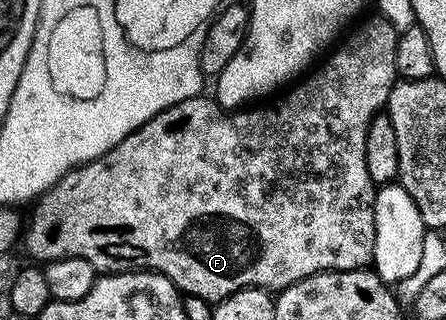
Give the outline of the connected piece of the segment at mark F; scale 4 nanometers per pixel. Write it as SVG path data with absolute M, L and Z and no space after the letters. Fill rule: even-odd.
M385 18L377 19L360 25L346 41L345 39L341 41L342 52L331 51L325 57L326 65L323 68L313 69L314 76L318 79L318 97L315 100L314 84L306 80L303 84L295 83L285 93L287 96L282 101L271 99L245 110L221 108L217 100L206 94L184 98L184 102L168 106L163 112L144 122L144 126L125 136L119 144L112 146L112 150L108 150L100 158L89 160L86 164L79 164L77 168L66 173L50 191L42 193L40 199L33 205L34 213L28 216L28 223L20 237L21 247L26 247L27 254L34 259L31 261L67 260L75 256L88 262L98 274L102 272L134 274L139 270L159 272L161 276L168 277L178 287L179 292L211 302L223 300L228 294L241 288L264 288L277 294L312 274L329 271L347 272L373 265L376 186L368 174L368 162L364 162L364 138L368 134L372 118L385 109L388 94L399 79L396 70L396 42L399 31Z

